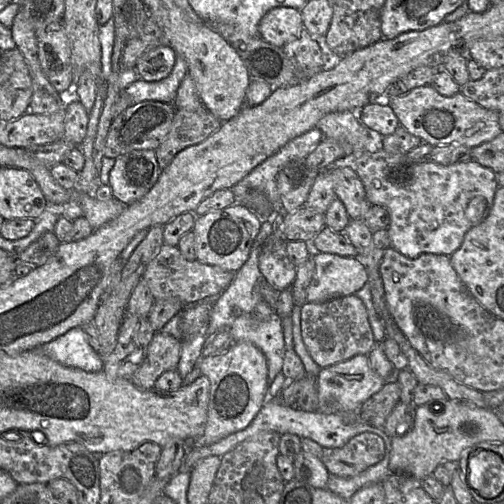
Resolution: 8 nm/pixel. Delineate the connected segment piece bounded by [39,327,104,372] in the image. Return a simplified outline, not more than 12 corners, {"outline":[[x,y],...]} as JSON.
{"outline":[[81,327],[39,348],[64,366],[103,370],[104,359],[89,345]]}

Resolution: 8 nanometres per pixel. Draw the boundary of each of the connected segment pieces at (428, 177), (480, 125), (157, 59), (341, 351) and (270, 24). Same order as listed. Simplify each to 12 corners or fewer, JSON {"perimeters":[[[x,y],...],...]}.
{"perimeters":[[[474,160],[351,165],[389,211],[391,247],[452,255],[489,215],[497,173]],[[425,85],[391,98],[400,126],[433,147],[475,148],[498,113]],[[157,46],[136,64],[140,79],[166,78],[176,62],[171,46]],[[354,294],[301,307],[301,336],[321,368],[376,343]],[[273,8],[259,22],[260,36],[278,47],[303,29],[301,11]]]}

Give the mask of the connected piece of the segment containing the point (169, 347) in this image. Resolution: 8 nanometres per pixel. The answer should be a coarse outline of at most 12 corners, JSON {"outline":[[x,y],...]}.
{"outline":[[156,332],[132,376],[143,390],[177,368],[179,339]]}

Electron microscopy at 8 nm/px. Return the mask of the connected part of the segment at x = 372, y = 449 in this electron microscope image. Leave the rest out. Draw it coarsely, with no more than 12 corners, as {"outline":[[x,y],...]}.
{"outline":[[360,433],[323,448],[329,474],[354,477],[383,458],[385,444]]}

